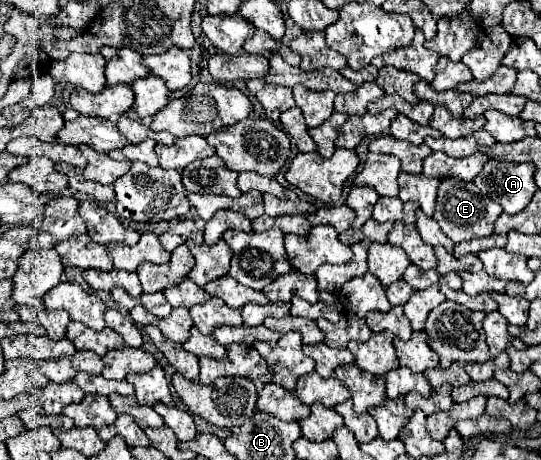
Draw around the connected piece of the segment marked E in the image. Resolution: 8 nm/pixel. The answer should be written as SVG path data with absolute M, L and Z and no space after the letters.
M446 178L440 182L438 198L436 198L436 212L434 220L440 224L442 232L452 242L468 242L474 238L490 236L494 230L494 220L502 214L502 206L498 202L488 200L482 196L474 182L462 182L458 178Z

